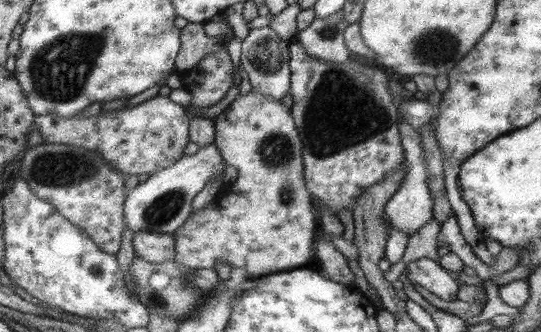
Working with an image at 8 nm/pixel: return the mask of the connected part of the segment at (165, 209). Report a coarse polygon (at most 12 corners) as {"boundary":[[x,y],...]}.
{"boundary":[[209,144],[126,192],[127,230],[173,235],[221,180]]}

